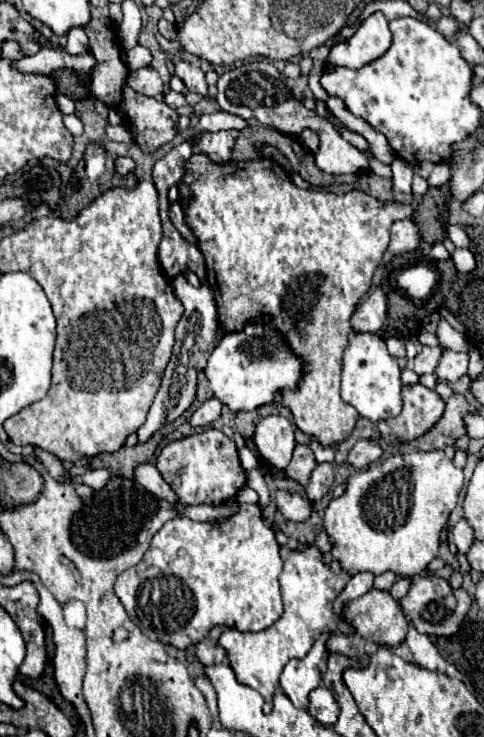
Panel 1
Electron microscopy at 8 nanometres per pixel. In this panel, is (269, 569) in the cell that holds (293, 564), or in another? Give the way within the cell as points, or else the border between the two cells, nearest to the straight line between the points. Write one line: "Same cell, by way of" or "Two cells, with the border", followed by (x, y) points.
Two cells, with the border (273, 624), (280, 619), (283, 613), (283, 599), (279, 583), (279, 577), (283, 569), (283, 561), (279, 552), (281, 546)

